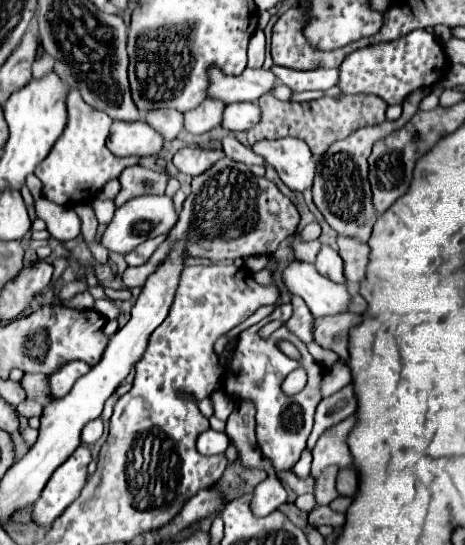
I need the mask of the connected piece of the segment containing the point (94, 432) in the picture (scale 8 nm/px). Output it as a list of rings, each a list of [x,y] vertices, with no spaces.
[[[96,418],[96,420],[92,420],[92,422],[88,422],[84,428],[82,428],[82,442],[86,442],[86,444],[92,444],[92,442],[96,442],[100,436],[102,436],[102,420],[100,418]]]

